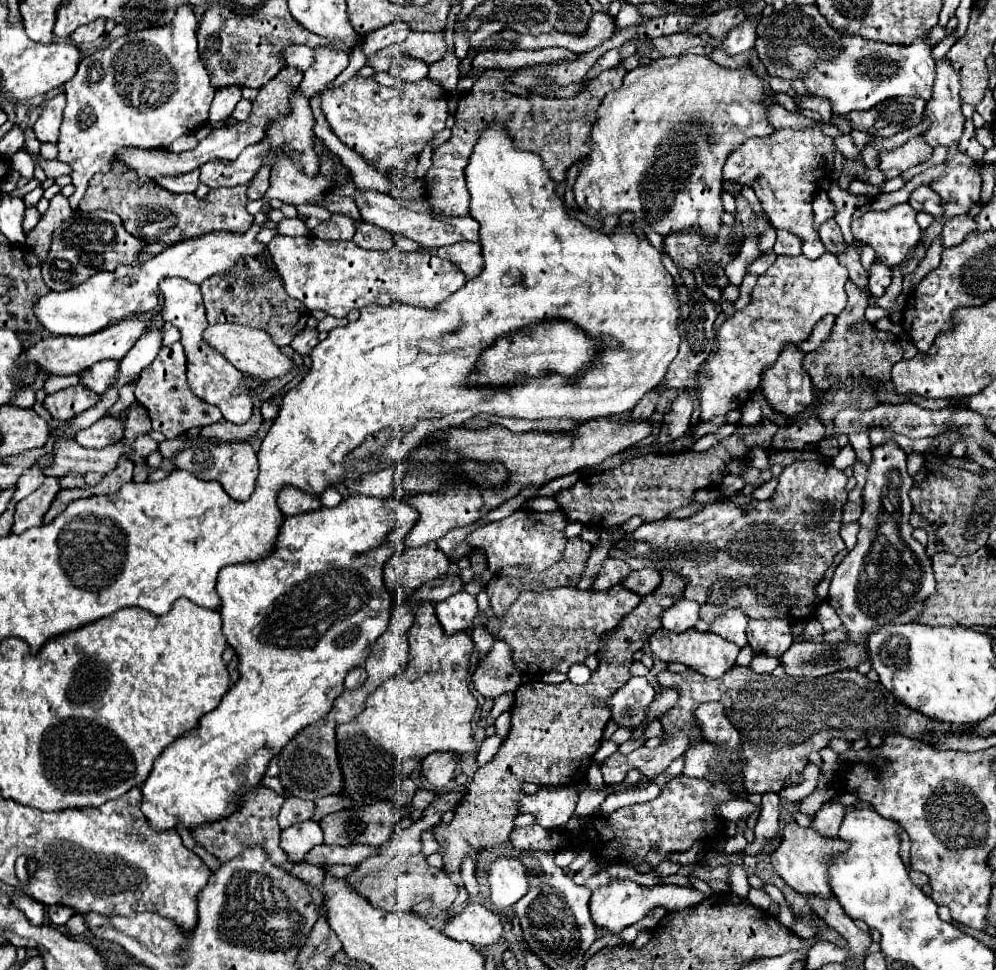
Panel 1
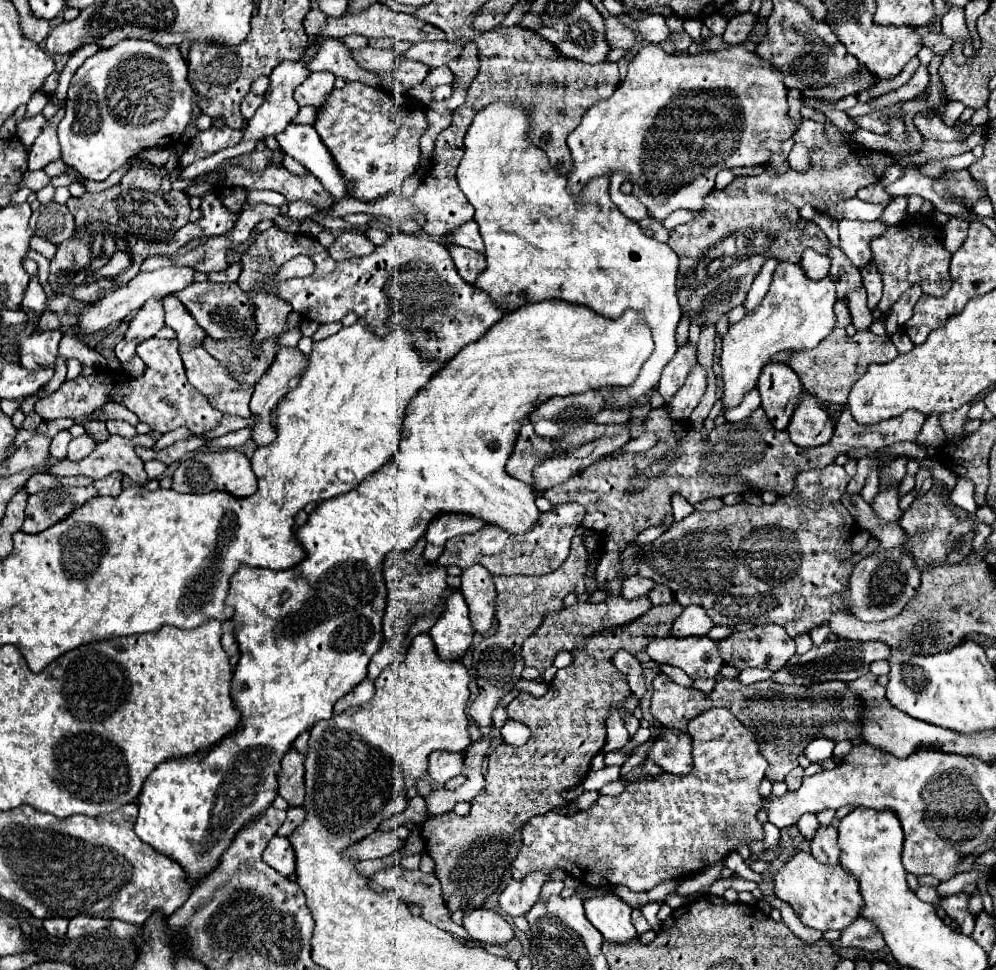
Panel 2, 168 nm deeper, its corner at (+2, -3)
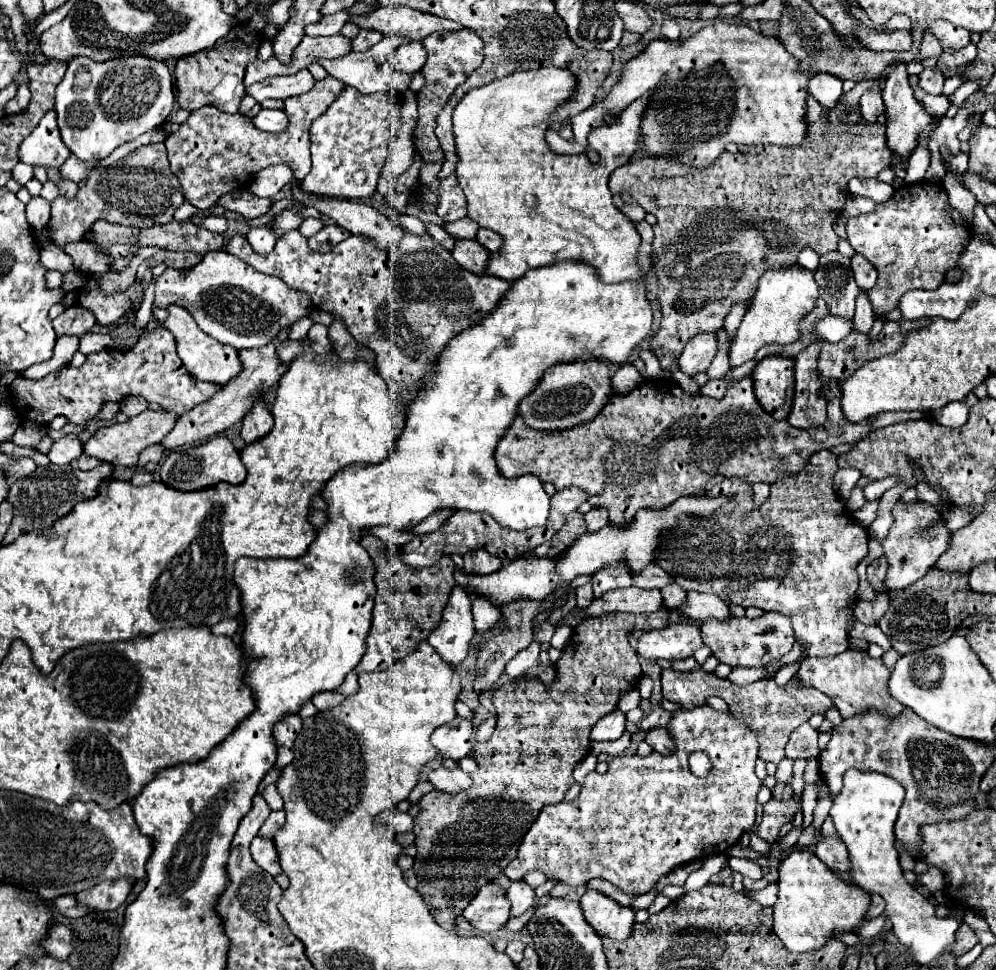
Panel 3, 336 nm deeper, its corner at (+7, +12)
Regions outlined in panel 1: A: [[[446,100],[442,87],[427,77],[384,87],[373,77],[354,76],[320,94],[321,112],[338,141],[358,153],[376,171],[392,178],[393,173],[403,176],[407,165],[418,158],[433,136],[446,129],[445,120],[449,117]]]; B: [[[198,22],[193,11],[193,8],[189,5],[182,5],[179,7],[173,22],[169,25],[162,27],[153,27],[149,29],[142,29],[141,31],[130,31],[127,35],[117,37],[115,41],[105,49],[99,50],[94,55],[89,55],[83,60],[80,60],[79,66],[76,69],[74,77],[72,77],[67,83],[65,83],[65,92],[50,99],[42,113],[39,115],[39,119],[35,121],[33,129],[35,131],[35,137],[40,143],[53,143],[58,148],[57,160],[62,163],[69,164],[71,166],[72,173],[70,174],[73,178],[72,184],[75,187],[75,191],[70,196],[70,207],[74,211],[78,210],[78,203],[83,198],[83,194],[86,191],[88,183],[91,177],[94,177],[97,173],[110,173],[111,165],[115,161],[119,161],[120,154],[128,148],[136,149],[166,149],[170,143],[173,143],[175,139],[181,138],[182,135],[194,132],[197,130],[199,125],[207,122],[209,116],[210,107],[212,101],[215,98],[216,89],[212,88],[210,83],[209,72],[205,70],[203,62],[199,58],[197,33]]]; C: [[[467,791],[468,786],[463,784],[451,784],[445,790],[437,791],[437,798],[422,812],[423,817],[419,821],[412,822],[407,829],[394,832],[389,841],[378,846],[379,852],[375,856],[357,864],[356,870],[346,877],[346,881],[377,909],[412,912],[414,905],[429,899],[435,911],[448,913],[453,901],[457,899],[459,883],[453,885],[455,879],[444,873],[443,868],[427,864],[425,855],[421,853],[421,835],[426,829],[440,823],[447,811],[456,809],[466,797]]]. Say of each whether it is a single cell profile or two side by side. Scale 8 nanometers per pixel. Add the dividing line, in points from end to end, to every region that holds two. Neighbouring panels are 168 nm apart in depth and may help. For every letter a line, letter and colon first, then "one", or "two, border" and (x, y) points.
A: one
B: two, border (64, 93), (65, 105), (57, 135), (57, 143)
C: one

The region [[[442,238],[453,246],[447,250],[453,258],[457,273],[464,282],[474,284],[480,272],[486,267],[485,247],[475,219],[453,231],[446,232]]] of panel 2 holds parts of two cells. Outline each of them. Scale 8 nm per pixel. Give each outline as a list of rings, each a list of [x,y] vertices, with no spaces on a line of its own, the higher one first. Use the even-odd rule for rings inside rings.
[[[475,219],[469,220],[469,222],[466,222],[460,228],[446,232],[442,238],[445,238],[449,244],[462,246],[482,253],[485,251],[482,236],[479,233],[478,224],[475,222]]]
[[[447,246],[447,250],[453,258],[457,273],[464,282],[474,284],[480,272],[486,267],[486,256],[479,251],[473,251],[462,246]]]

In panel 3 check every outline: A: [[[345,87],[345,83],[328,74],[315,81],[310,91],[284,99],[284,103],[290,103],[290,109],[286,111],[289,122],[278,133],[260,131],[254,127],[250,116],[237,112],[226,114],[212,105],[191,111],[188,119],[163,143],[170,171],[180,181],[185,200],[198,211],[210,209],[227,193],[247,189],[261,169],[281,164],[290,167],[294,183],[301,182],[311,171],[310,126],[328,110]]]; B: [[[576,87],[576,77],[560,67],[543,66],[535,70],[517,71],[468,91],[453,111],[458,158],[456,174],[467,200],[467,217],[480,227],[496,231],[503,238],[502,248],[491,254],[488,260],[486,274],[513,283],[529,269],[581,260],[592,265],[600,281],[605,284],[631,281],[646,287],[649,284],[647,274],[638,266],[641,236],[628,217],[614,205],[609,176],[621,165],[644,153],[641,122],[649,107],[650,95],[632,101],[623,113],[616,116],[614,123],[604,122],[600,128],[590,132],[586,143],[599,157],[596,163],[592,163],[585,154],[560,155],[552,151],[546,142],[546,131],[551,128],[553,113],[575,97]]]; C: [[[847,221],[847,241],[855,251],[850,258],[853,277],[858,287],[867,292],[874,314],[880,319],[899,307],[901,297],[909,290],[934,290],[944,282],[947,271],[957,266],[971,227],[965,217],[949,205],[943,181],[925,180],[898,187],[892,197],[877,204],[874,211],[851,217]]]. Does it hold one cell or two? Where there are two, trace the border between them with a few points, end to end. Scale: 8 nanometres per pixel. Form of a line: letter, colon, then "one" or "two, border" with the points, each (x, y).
A: one
B: one
C: two, border (855, 253), (859, 252), (873, 266), (877, 273), (875, 282), (867, 292)

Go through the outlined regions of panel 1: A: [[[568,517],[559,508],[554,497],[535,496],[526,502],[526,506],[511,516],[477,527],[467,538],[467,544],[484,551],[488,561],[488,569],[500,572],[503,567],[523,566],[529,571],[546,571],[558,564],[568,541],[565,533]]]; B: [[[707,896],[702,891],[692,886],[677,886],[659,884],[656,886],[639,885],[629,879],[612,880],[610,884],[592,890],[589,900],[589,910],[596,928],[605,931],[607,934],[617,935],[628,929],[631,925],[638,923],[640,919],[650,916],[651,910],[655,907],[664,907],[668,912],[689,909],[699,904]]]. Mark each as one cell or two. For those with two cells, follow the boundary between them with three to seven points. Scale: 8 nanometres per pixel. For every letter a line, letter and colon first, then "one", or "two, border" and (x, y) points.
A: two, border (525, 507), (532, 511), (550, 511), (558, 508)
B: one

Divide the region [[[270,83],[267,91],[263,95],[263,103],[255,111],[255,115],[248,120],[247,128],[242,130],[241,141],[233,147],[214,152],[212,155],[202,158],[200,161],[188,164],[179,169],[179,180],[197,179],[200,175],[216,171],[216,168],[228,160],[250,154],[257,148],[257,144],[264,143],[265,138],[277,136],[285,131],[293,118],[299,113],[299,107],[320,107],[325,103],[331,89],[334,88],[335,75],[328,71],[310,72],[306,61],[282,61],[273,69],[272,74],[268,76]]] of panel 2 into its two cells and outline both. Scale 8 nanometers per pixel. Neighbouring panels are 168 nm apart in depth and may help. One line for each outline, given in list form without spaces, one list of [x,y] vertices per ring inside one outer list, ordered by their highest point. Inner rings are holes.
[[[282,61],[273,69],[272,74],[268,76],[270,83],[267,91],[263,95],[263,103],[259,109],[255,111],[255,115],[248,120],[247,128],[242,130],[241,141],[233,147],[222,149],[214,152],[212,155],[202,158],[200,161],[188,164],[184,168],[179,169],[179,180],[197,179],[200,175],[208,174],[208,172],[216,171],[216,168],[228,160],[250,154],[257,148],[257,144],[264,143],[265,138],[269,136],[277,136],[285,131],[290,124],[293,123],[293,118],[299,113],[299,106],[294,98],[294,91],[303,81],[308,79],[310,74],[306,61]]]
[[[328,71],[310,72],[308,79],[297,86],[294,98],[299,107],[320,107],[334,88],[335,75]]]

